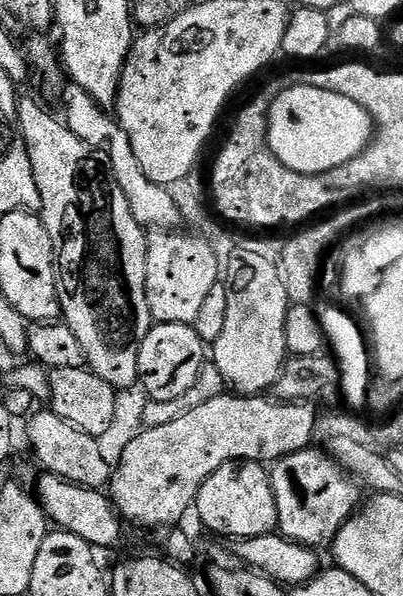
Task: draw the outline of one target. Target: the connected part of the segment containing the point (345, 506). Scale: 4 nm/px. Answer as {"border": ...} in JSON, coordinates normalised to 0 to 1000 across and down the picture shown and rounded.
{"border":[[[767,750],[754,758],[717,762],[680,773],[667,790],[677,836],[687,842],[690,891],[759,919],[801,923],[809,913],[829,914],[846,883],[881,864],[896,826],[881,805],[819,763],[782,757]]]}

